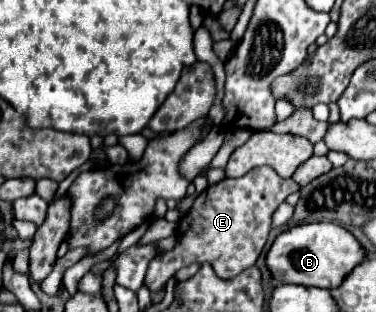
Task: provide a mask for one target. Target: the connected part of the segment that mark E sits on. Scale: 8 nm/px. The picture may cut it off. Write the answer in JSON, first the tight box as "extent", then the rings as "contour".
{"extent":[144,166,300,294],"contour":[[[258,166],[242,178],[224,178],[208,186],[178,224],[178,244],[150,262],[144,286],[156,294],[166,288],[170,276],[192,262],[210,262],[220,278],[232,278],[256,264],[268,240],[274,210],[300,186],[292,178],[280,178],[270,166]]]}

